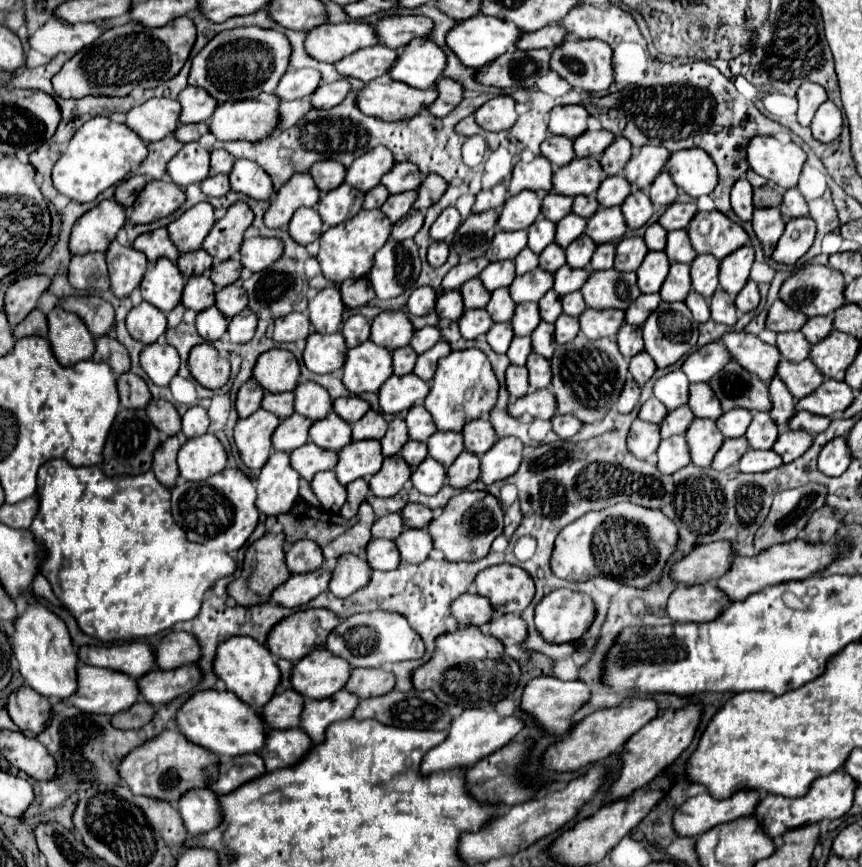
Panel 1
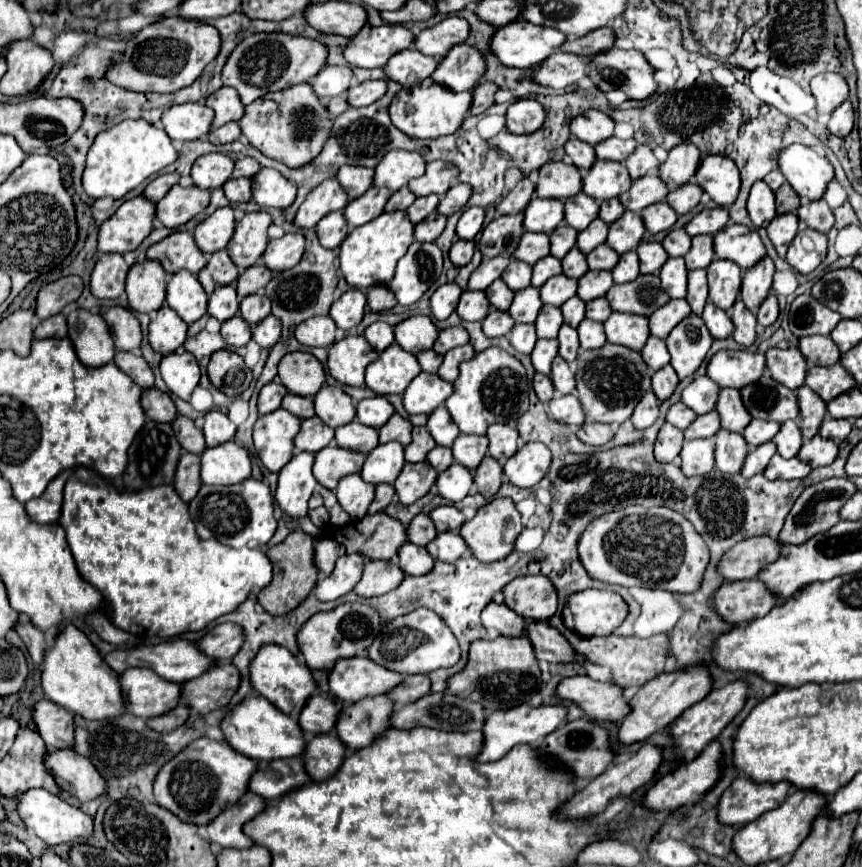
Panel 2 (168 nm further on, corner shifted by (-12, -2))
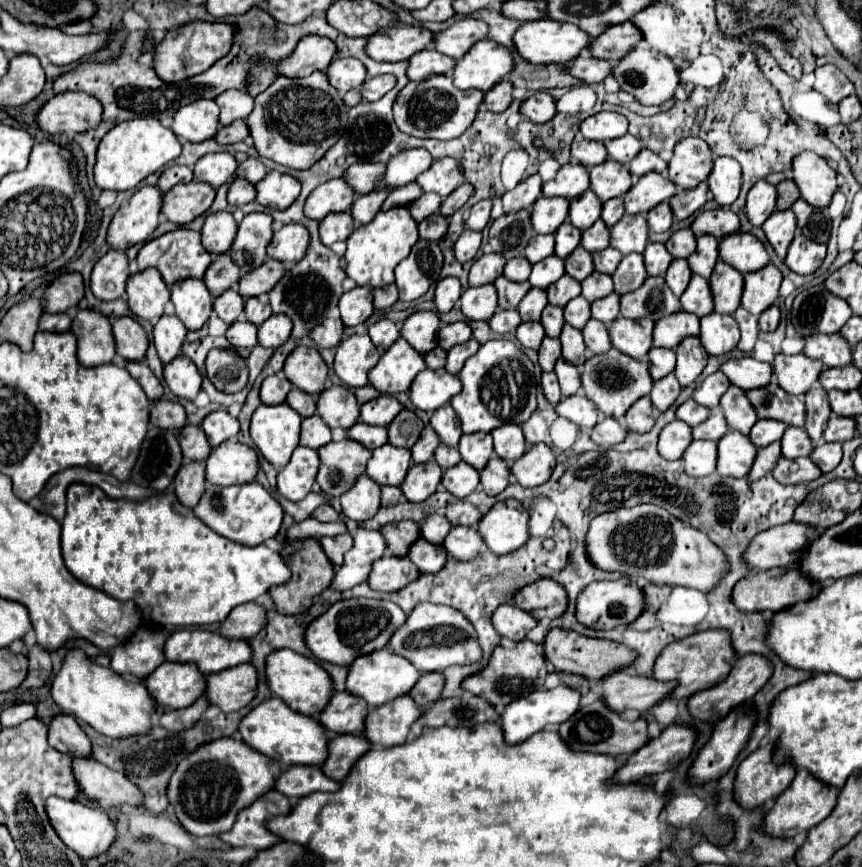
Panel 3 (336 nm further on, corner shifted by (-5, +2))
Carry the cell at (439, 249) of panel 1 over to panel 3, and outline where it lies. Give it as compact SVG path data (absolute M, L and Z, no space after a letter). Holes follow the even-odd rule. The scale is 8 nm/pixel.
M465 230L459 240L455 242L453 250L455 250L455 258L459 262L469 262L475 258L475 254L481 248L481 232L473 232L473 230Z

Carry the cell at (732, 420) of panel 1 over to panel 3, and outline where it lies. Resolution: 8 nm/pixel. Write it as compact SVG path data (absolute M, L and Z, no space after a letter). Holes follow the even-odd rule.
M757 420L757 424L753 426L749 438L757 448L765 448L771 442L777 442L783 438L787 426L777 422L777 420Z

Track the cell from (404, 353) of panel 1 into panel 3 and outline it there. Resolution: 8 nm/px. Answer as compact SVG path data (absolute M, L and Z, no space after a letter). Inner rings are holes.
M437 346L437 348L433 348L429 354L425 354L425 364L427 364L427 368L431 368L431 370L435 370L435 368L443 368L445 366L445 350L441 350L441 346Z

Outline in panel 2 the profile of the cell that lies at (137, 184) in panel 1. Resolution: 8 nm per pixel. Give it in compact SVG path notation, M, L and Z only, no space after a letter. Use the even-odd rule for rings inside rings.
M162 174L162 176L158 176L156 180L152 180L152 182L146 186L144 198L148 198L148 200L154 202L154 204L160 202L160 198L164 198L166 192L168 192L174 184L178 184L178 180L180 180L178 174Z

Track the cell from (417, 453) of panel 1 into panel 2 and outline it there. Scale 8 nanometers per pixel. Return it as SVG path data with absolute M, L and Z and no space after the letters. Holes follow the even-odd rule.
M436 446L436 448L432 448L430 452L428 452L428 458L426 458L438 472L442 472L442 470L446 470L452 462L454 462L454 458L452 458L452 450L450 448L442 448L442 446Z

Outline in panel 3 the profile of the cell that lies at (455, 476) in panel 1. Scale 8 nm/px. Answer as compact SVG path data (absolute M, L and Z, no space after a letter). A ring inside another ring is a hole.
M497 454L491 456L489 464L479 472L481 474L481 486L489 496L497 496L499 492L503 492L509 482L511 482L511 470L509 464L501 458L497 458Z

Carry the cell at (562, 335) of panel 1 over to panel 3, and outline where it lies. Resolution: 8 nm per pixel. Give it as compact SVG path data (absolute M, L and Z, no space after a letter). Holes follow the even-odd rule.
M589 320L587 326L583 328L583 338L587 344L587 350L591 350L591 354L605 354L611 348L611 338L607 332L607 326L599 320Z

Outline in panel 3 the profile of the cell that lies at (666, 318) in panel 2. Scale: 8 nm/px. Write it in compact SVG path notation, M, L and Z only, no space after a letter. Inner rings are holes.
M677 312L655 322L653 346L673 350L689 336L699 336L699 318L689 312Z

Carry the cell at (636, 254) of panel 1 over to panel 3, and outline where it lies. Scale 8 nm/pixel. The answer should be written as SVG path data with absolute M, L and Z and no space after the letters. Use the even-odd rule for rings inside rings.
M647 244L643 258L649 276L665 276L669 264L673 262L673 256L667 252L665 244Z

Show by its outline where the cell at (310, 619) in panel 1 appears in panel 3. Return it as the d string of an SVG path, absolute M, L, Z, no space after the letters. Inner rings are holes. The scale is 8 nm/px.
M349 598L335 602L323 616L313 620L307 628L305 642L319 660L339 666L351 666L353 658L385 648L389 644L389 638L393 636L393 630L397 630L397 626L403 626L405 620L407 614L389 600Z

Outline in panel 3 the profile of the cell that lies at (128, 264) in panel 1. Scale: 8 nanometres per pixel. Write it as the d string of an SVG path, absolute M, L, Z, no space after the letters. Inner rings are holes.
M147 268L143 272L137 272L127 282L127 294L129 294L129 310L141 318L141 320L157 320L165 312L165 304L169 302L169 290L157 274L157 270Z

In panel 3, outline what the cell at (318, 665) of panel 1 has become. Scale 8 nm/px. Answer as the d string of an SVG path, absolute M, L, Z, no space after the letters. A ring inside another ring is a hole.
M375 650L373 654L365 654L357 658L349 666L349 676L347 676L347 690L355 696L361 696L371 708L377 708L391 698L399 698L409 694L409 690L417 684L421 678L421 672L407 660L397 654L391 654L389 650Z

